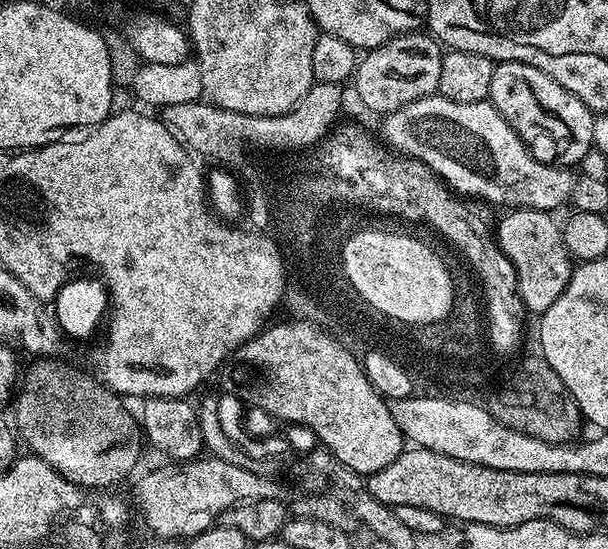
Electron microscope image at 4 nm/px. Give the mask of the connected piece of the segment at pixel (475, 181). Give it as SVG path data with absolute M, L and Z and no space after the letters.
M438 93L426 95L417 101L413 101L409 105L405 105L401 109L391 111L387 115L382 116L383 135L381 134L382 142L386 143L392 151L400 155L408 155L410 159L421 161L431 172L434 173L448 188L464 197L470 197L472 200L482 201L487 205L503 207L502 209L518 209L528 207L534 211L546 211L548 213L558 212L558 207L565 203L571 203L571 194L575 188L576 176L572 174L566 167L556 167L554 163L542 163L533 157L533 153L521 141L521 137L511 128L509 121L505 121L505 117L501 117L501 113L497 113L497 109L489 101L482 103L458 103L457 101L449 101L449 97Z

